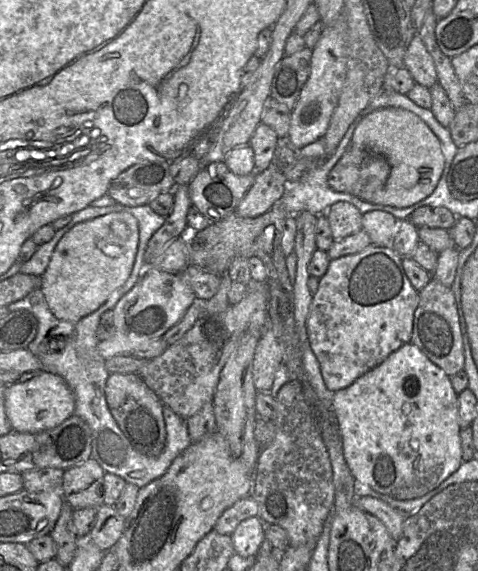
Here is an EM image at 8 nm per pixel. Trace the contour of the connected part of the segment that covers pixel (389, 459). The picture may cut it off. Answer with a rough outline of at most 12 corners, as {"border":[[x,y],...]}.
{"border":[[408,342],[333,394],[355,480],[420,498],[462,463],[451,377]]}

